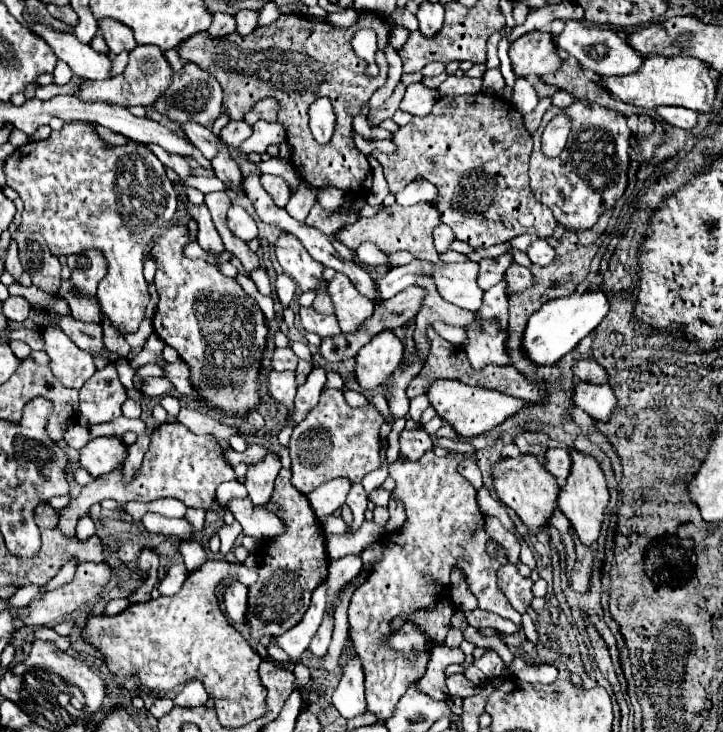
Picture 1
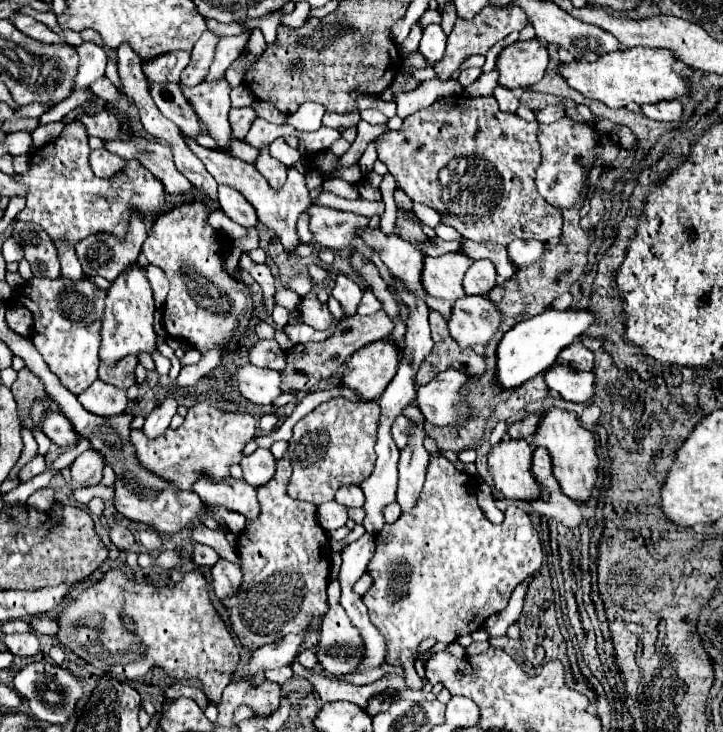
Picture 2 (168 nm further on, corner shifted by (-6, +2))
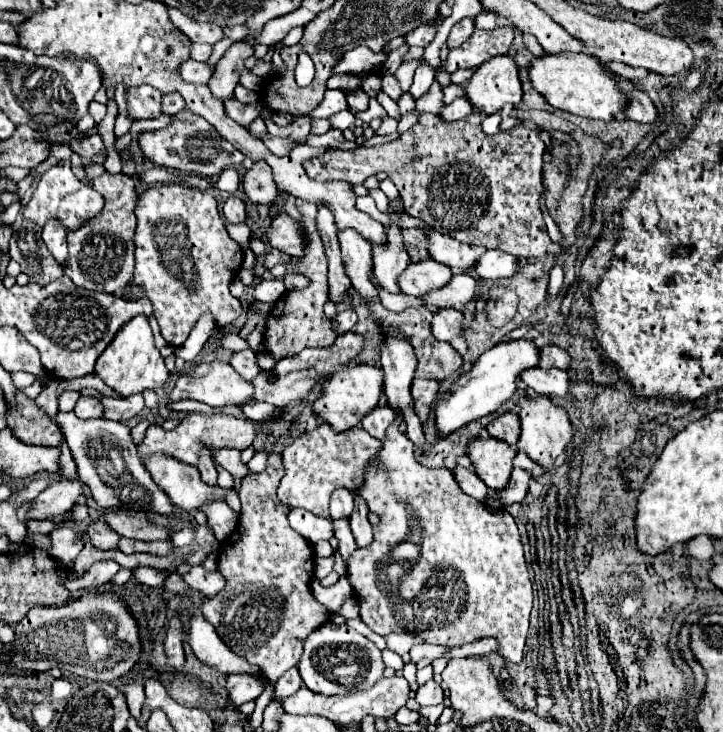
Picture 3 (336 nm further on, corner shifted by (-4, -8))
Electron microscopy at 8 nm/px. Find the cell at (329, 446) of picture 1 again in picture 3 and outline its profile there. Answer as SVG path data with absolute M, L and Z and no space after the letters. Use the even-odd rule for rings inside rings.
M319 424L313 432L305 432L285 448L285 478L277 490L279 500L293 508L305 508L315 516L329 518L331 492L337 488L349 488L355 492L363 484L363 474L369 466L369 460L373 460L379 450L381 442L359 426L335 434L327 424Z

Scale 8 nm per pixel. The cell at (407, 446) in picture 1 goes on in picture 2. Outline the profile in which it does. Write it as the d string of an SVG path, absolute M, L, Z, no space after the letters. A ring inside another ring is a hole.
M399 416L393 424L393 440L397 444L397 448L405 448L407 440L409 440L409 428L413 426L413 422L407 416Z

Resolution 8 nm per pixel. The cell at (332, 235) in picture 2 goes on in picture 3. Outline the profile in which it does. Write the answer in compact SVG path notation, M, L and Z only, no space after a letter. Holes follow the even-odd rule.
M283 214L271 222L265 236L267 236L269 248L275 248L293 258L303 258L305 238L303 238L303 230L297 220Z

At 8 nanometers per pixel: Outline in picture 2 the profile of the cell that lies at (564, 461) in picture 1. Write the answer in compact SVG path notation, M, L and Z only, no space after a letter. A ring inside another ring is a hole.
M535 448L535 454L533 454L533 476L539 482L543 482L551 474L553 474L553 462L549 460L549 452L545 452L545 448Z

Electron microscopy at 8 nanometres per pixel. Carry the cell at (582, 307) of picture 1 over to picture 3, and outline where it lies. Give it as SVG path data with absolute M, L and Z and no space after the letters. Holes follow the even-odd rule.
M511 340L511 342L499 342L497 346L493 346L491 350L483 352L473 368L465 374L461 374L451 388L447 390L447 394L443 398L439 398L433 406L433 420L435 420L435 428L437 434L441 436L449 436L451 432L459 430L461 426L479 420L487 414L493 414L505 400L509 400L517 386L517 378L523 370L533 368L539 364L539 348L531 342L531 340Z

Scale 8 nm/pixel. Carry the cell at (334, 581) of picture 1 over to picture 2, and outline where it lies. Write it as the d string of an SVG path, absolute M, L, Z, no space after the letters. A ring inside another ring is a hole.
M333 578L327 586L327 594L329 594L329 612L323 616L323 626L321 626L321 640L317 644L317 658L319 664L323 666L323 670L329 676L343 676L343 674L351 674L355 672L361 656L363 656L363 642L359 638L359 632L355 630L355 626L351 624L349 616L345 614L345 610L339 604L339 596L341 596L341 584L337 578Z

